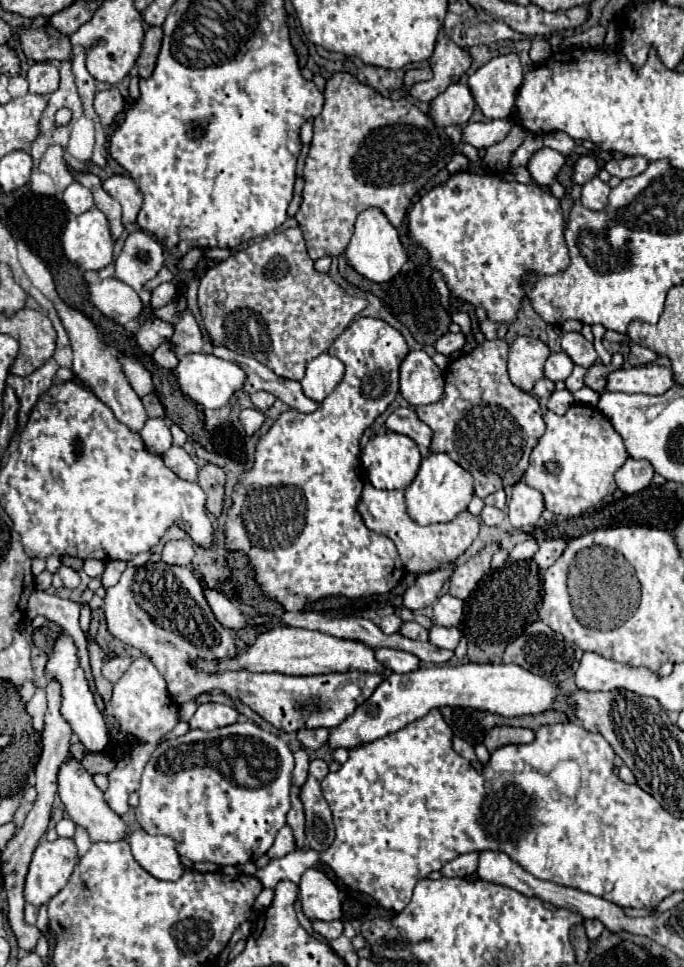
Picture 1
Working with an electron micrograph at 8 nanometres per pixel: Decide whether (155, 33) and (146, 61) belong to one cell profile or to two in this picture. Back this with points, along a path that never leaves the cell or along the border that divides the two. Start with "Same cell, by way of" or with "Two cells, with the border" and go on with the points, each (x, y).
Same cell, by way of (149, 47)

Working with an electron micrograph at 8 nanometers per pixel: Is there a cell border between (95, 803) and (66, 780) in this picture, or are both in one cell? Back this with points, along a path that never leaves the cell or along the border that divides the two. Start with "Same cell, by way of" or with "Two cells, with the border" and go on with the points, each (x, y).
Same cell, by way of (81, 794), (71, 778)

